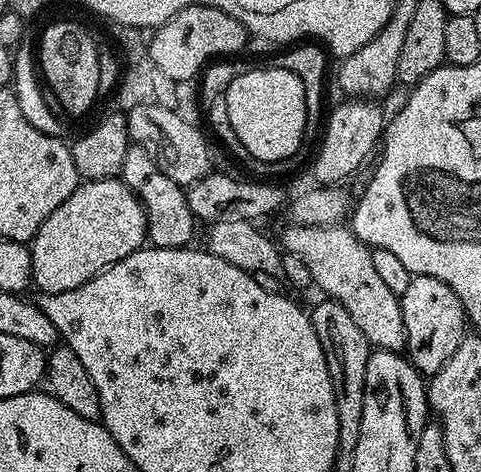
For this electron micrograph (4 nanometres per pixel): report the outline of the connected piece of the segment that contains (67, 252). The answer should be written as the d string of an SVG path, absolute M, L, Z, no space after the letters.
M122 179L89 180L80 183L78 188L45 218L41 230L29 242L32 256L32 281L39 287L40 293L64 292L73 290L85 282L89 282L97 274L104 272L109 266L121 262L129 254L144 247L147 240L147 216L143 213L143 204L125 186Z

